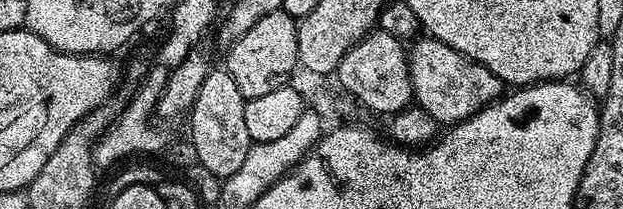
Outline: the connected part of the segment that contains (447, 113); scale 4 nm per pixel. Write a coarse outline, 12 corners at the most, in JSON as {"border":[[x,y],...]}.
{"border":[[420,36],[414,104],[440,126],[504,96],[489,67]]}

